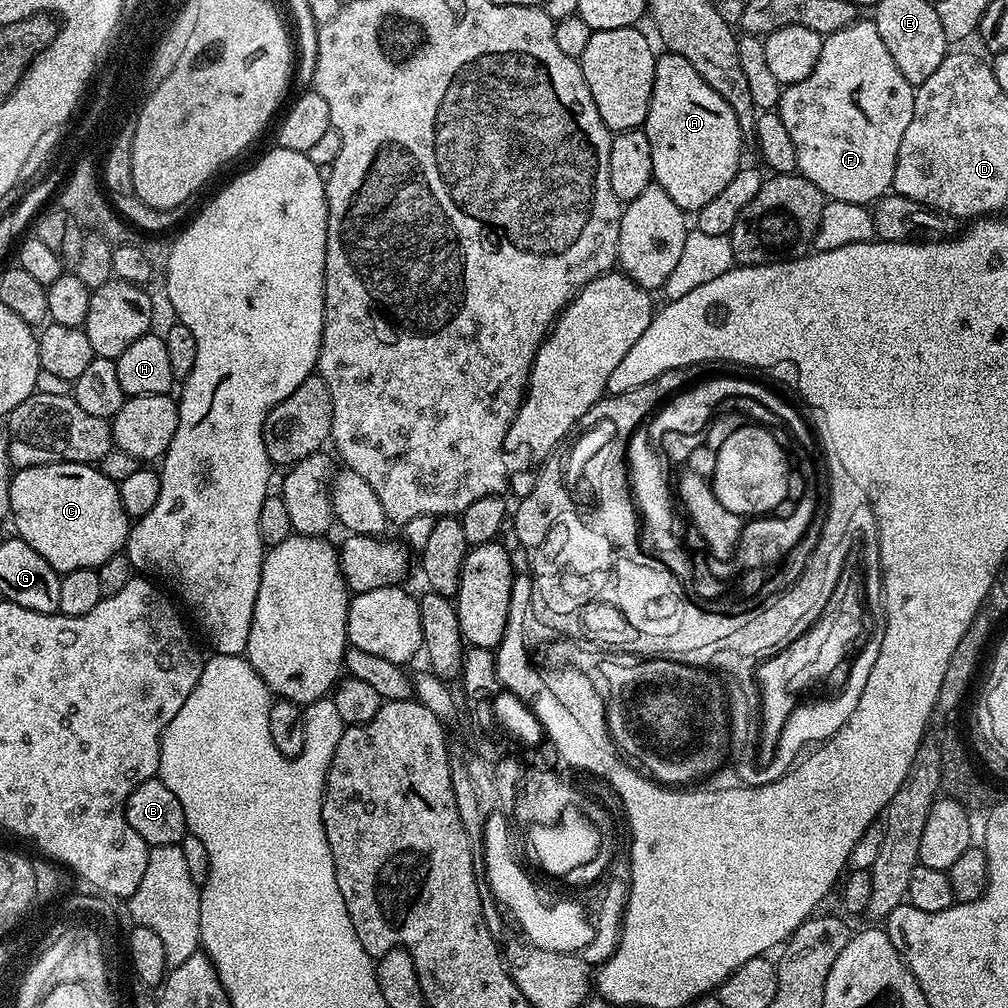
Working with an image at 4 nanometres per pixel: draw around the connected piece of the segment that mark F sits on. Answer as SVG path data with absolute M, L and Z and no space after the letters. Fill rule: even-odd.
M857 19L856 23L824 37L822 54L818 54L818 62L814 66L814 70L810 70L810 74L806 78L802 78L802 82L787 85L780 93L778 111L782 123L786 125L786 130L790 134L790 139L794 141L796 167L799 175L805 176L810 182L814 182L814 186L818 186L818 190L822 190L828 200L854 202L865 206L879 200L892 188L898 146L902 146L902 134L906 134L906 126L910 126L910 118L914 118L915 97L914 85L906 82L906 78L902 78L902 74L898 74L898 66L894 66L894 58L890 58L890 50L886 50L886 42L882 42L876 25L871 19Z

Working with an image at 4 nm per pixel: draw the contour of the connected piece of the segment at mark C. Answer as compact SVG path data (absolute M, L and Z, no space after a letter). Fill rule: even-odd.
M43 464L19 469L8 486L8 506L10 520L16 523L15 535L34 546L53 570L61 574L83 568L98 569L128 542L130 517L124 512L120 489L91 464Z

